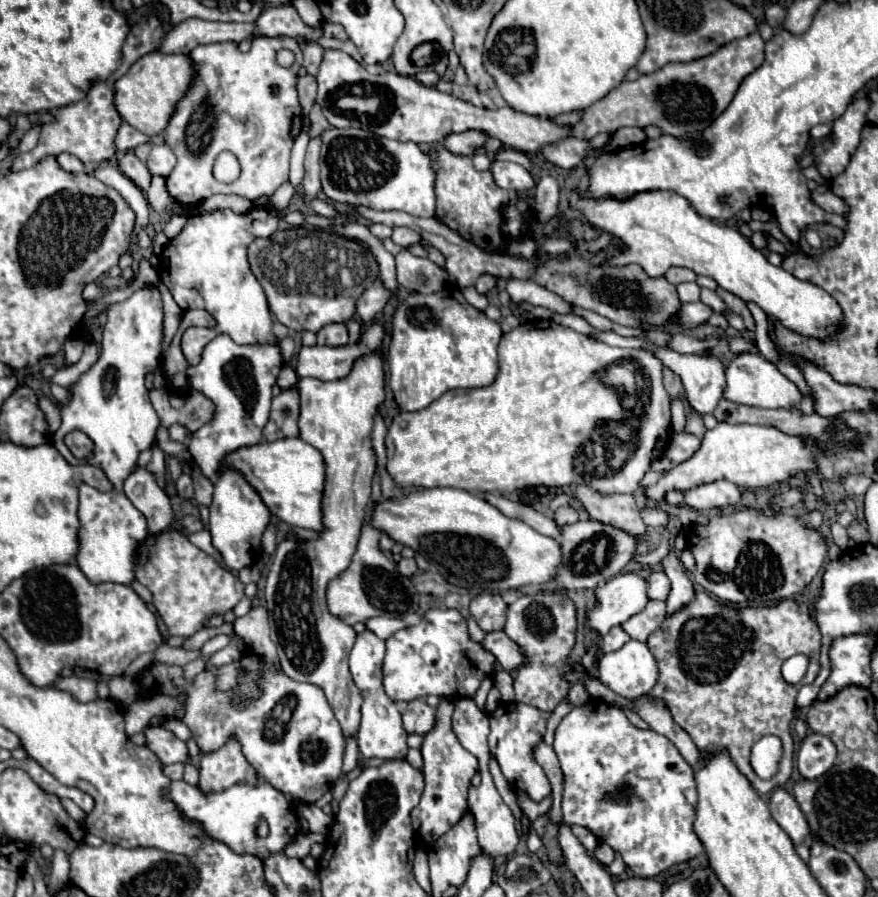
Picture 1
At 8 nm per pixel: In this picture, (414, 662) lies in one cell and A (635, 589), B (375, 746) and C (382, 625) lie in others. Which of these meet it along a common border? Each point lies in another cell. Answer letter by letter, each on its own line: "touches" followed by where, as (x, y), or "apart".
A: apart
B: touches (381, 677)
C: touches (396, 632)

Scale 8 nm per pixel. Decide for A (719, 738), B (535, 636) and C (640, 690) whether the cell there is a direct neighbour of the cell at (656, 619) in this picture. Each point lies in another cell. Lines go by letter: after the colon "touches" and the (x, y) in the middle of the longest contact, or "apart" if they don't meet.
A: touches (656, 630)
B: apart
C: touches (638, 640)

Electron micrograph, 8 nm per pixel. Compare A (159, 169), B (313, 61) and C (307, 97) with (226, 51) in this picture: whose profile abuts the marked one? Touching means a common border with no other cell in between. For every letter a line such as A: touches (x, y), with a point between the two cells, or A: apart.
A: touches (174, 155)
B: touches (302, 56)
C: touches (298, 98)

